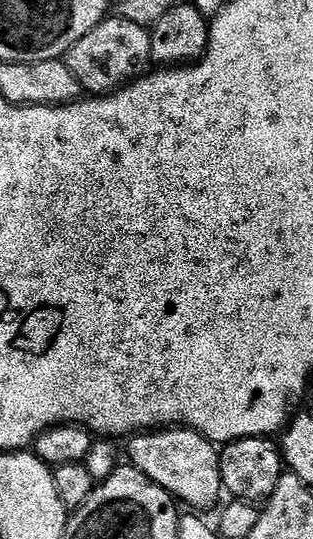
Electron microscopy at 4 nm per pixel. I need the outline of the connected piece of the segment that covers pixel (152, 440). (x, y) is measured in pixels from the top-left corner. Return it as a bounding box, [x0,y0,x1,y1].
[127,428,222,512]

